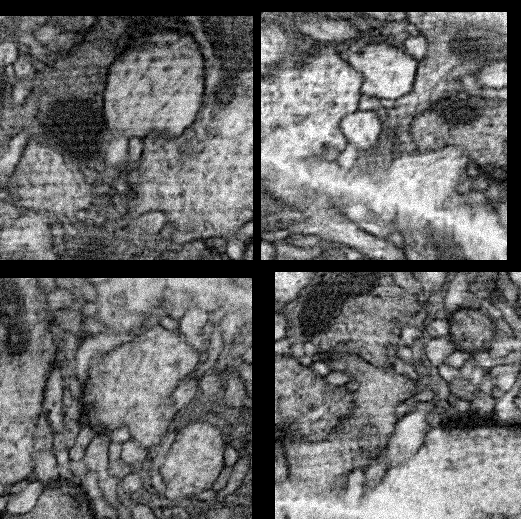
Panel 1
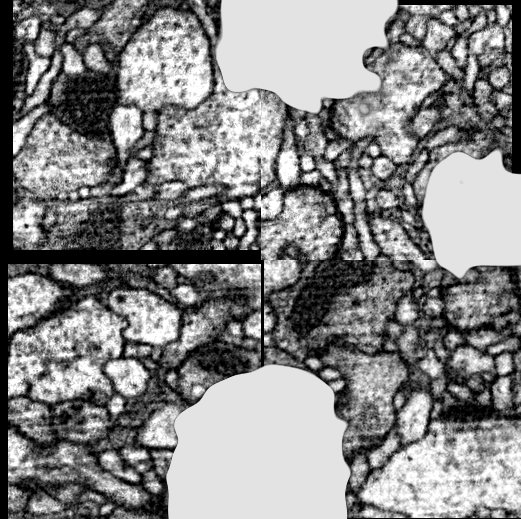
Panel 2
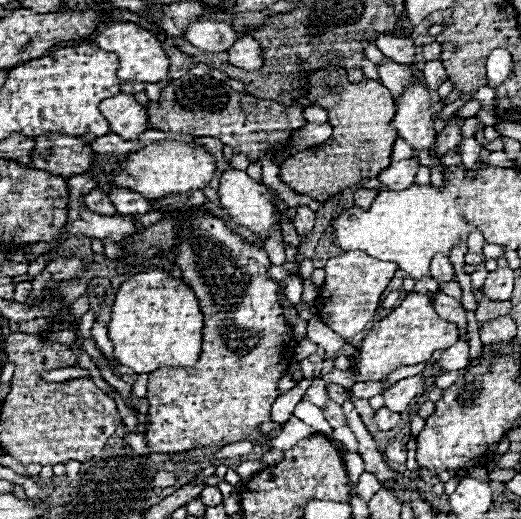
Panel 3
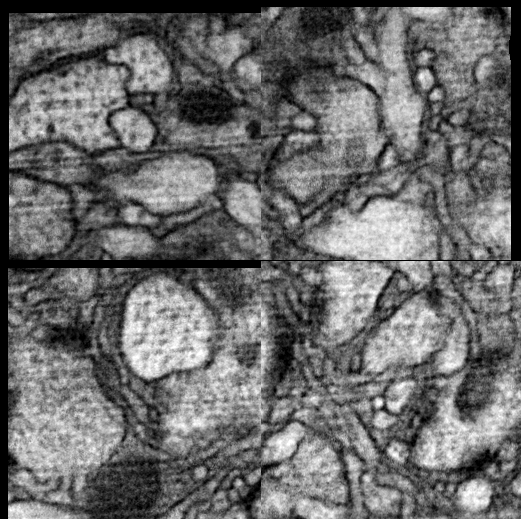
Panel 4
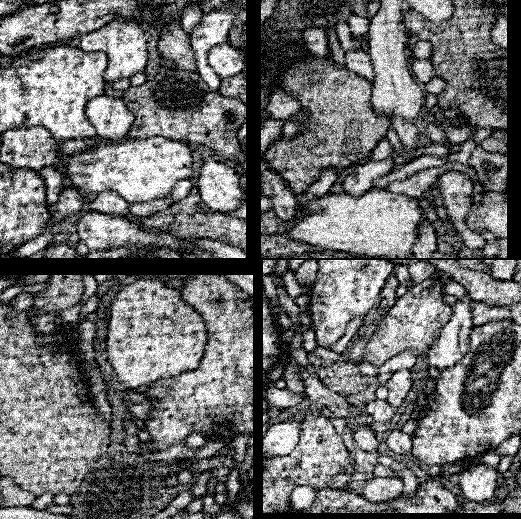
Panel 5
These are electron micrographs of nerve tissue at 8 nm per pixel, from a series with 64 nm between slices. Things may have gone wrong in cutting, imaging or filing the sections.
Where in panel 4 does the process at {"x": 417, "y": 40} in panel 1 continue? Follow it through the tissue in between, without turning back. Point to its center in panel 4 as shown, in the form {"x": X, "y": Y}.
{"x": 224, "y": 49}

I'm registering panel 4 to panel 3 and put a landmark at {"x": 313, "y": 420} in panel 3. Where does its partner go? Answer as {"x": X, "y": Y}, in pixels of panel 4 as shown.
{"x": 313, "y": 421}

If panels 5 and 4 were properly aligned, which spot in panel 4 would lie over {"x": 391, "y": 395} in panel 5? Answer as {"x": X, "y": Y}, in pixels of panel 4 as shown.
{"x": 389, "y": 402}

